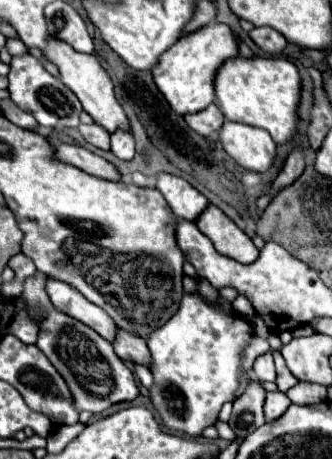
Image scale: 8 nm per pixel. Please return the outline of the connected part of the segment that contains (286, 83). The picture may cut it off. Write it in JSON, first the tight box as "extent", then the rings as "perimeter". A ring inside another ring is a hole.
{"extent":[215,56,301,144],"perimeter":[[[237,56],[225,60],[215,74],[215,100],[223,116],[233,122],[243,122],[267,130],[277,144],[287,142],[297,128],[299,90],[301,90],[301,76],[297,68],[285,58]]]}

